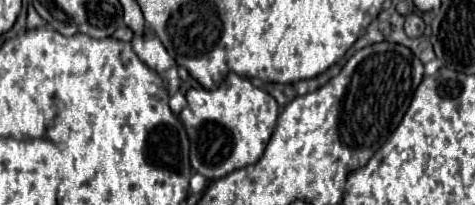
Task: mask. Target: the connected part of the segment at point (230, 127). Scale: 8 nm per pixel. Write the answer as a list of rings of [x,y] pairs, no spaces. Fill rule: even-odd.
[[[231,72],[217,90],[191,88],[187,92],[187,106],[179,114],[191,140],[191,166],[209,180],[255,164],[273,134],[279,106],[271,94]]]

